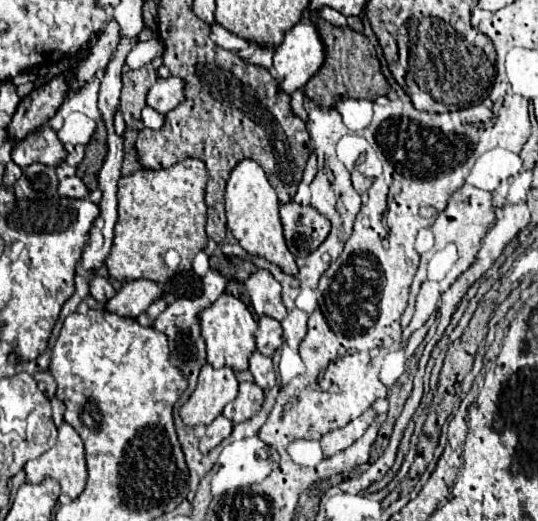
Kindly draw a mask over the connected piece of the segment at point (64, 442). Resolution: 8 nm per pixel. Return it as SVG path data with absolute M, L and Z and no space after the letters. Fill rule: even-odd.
M62 424L58 428L58 442L54 448L50 448L48 452L44 452L42 456L34 458L34 460L28 460L26 466L26 478L30 484L40 484L44 478L54 478L60 482L62 486L62 494L66 494L68 498L78 498L82 492L84 492L84 486L86 486L86 478L88 478L88 470L86 470L86 460L84 460L84 442L82 438L78 436L78 432L70 426L70 424Z

